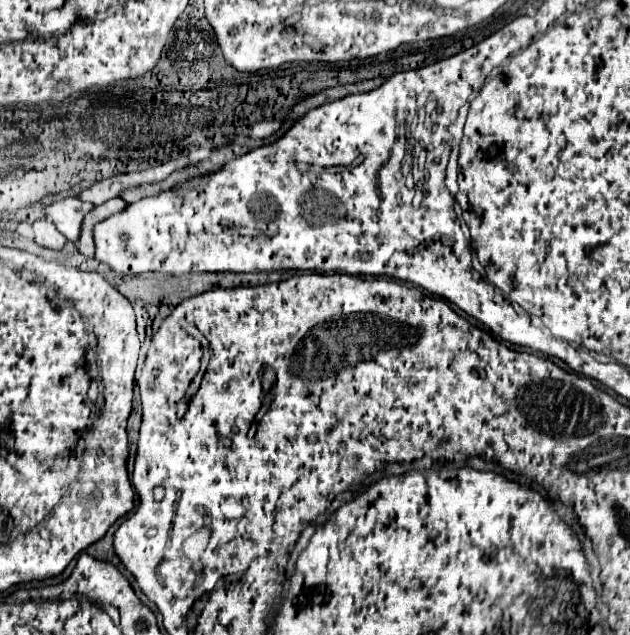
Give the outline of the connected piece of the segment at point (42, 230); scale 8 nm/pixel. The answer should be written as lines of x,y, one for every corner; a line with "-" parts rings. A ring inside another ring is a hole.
39,219
31,227
33,227
35,243
41,245
41,247
49,247
49,249
59,251
67,243
67,239
63,237
63,233
59,233
57,227
51,221
47,221
47,219

